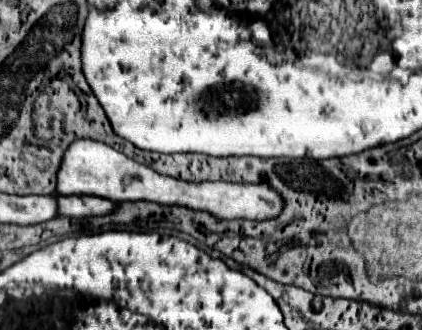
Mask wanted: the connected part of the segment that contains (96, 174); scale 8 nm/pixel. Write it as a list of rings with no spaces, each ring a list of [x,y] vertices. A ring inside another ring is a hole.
[[[77,139],[63,157],[57,175],[59,195],[97,195],[111,201],[155,201],[163,205],[185,205],[191,209],[209,211],[219,219],[271,219],[281,213],[283,201],[267,183],[187,183],[167,175],[159,175],[147,165],[141,165],[105,143]]]

